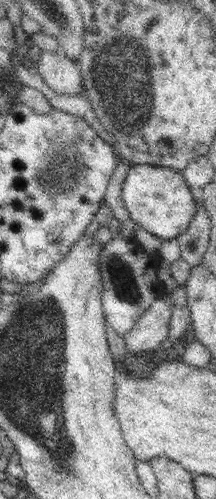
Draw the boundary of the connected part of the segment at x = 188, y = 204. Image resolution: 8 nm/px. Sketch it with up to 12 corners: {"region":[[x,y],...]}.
{"region":[[131,165],[122,185],[130,218],[164,242],[198,204],[180,171]]}

